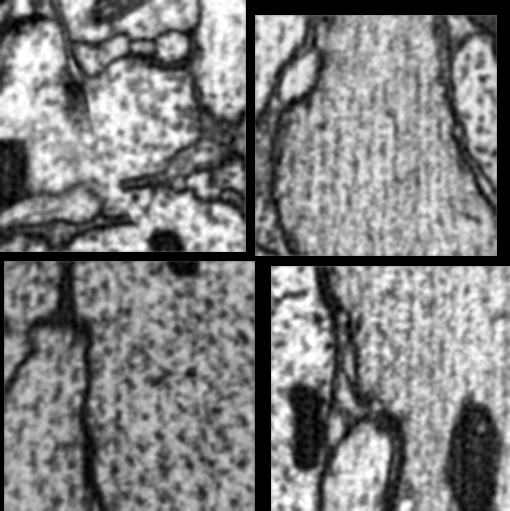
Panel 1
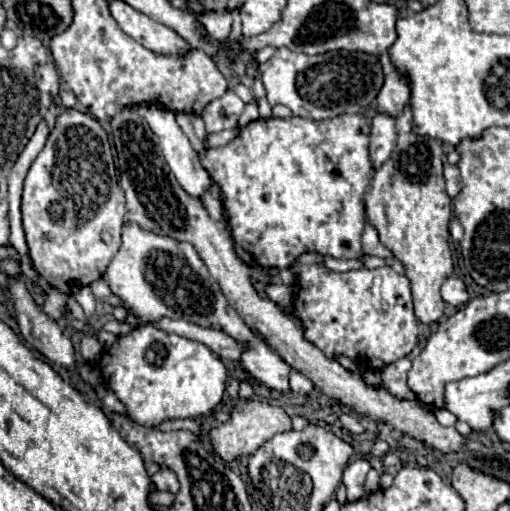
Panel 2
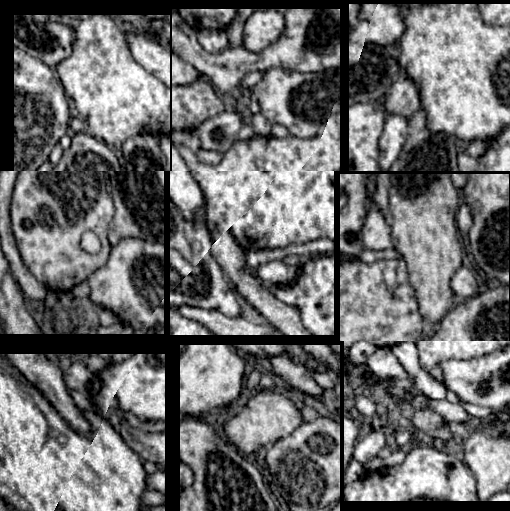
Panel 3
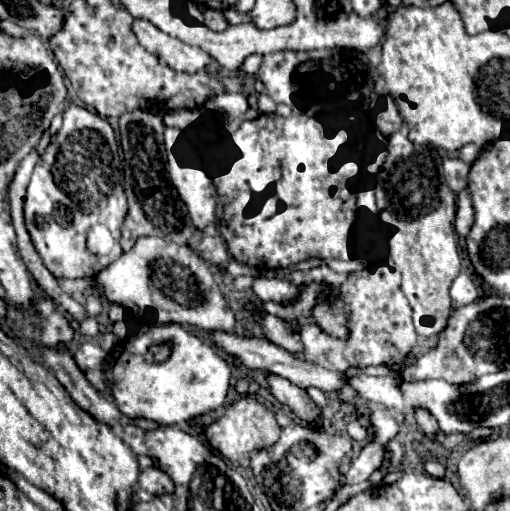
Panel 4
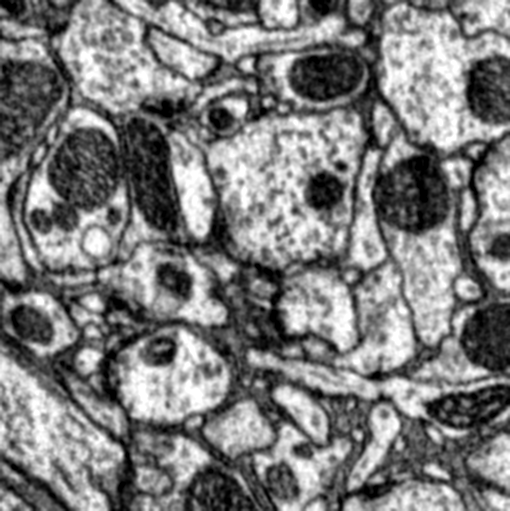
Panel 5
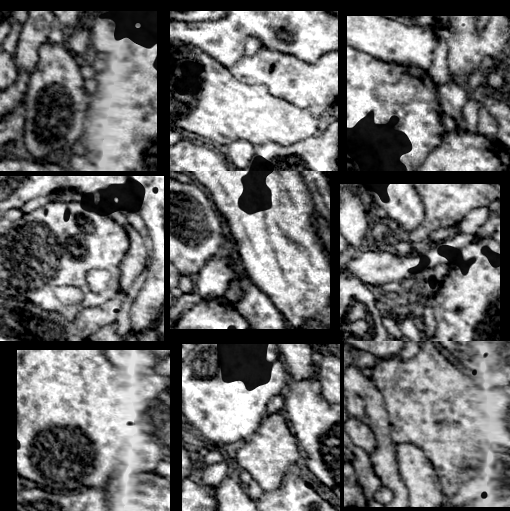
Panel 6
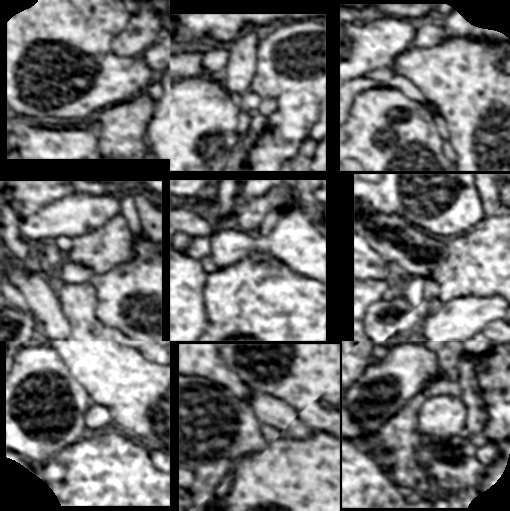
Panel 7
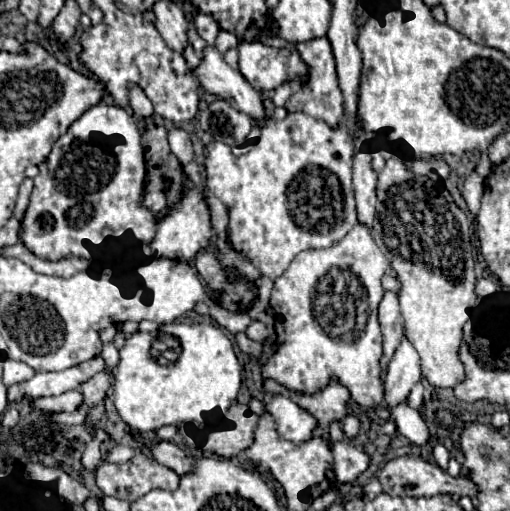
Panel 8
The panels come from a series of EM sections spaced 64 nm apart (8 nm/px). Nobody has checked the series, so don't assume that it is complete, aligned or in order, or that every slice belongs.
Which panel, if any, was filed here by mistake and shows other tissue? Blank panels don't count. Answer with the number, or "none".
1

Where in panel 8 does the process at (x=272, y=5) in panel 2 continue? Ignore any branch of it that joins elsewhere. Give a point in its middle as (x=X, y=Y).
(x=303, y=14)

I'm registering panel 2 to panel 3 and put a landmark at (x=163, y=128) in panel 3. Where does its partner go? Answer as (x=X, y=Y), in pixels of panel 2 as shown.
(x=155, y=102)

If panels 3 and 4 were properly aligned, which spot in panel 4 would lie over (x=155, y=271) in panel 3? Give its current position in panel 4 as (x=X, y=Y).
(x=168, y=267)

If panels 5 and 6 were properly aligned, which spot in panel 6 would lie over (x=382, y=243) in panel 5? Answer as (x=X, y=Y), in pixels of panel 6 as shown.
(x=213, y=56)

